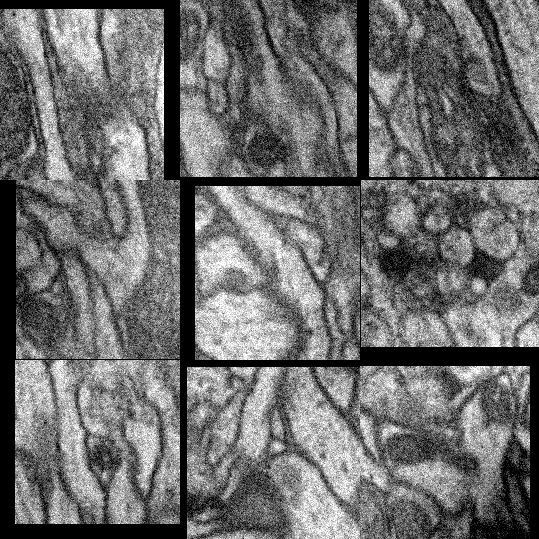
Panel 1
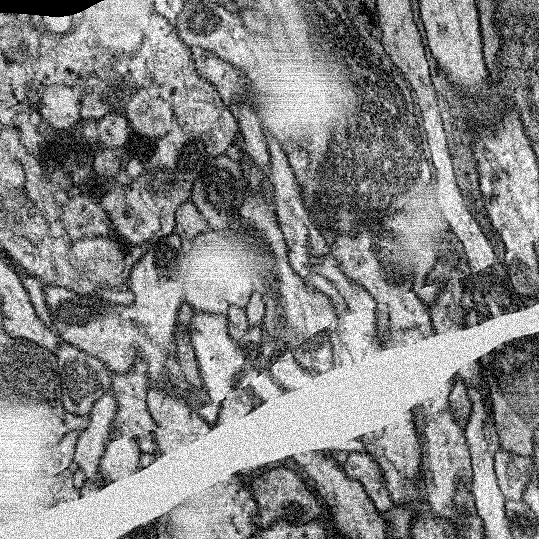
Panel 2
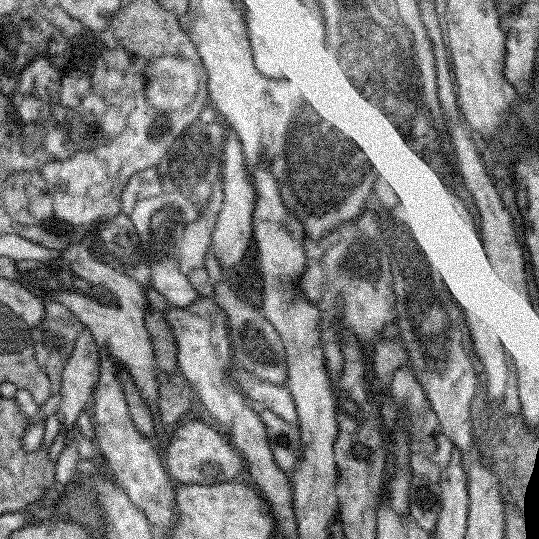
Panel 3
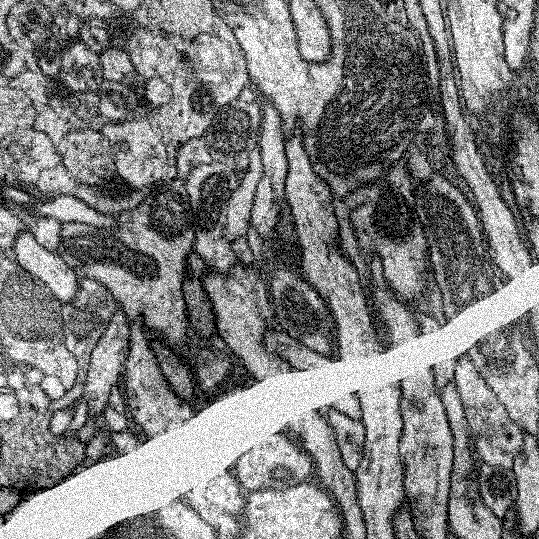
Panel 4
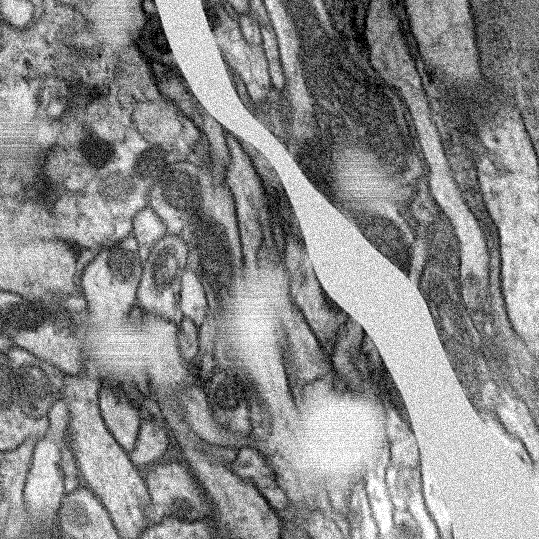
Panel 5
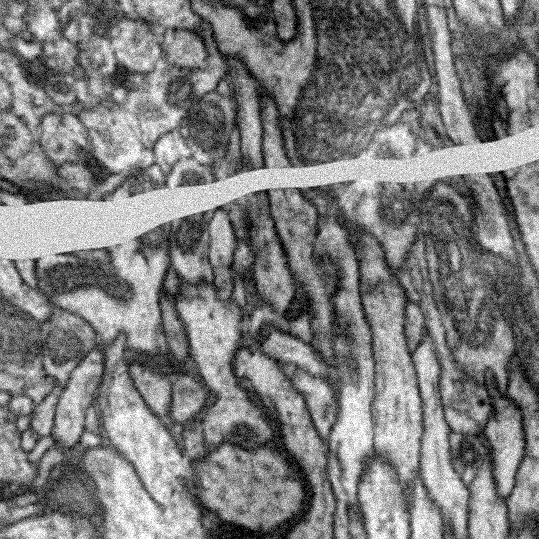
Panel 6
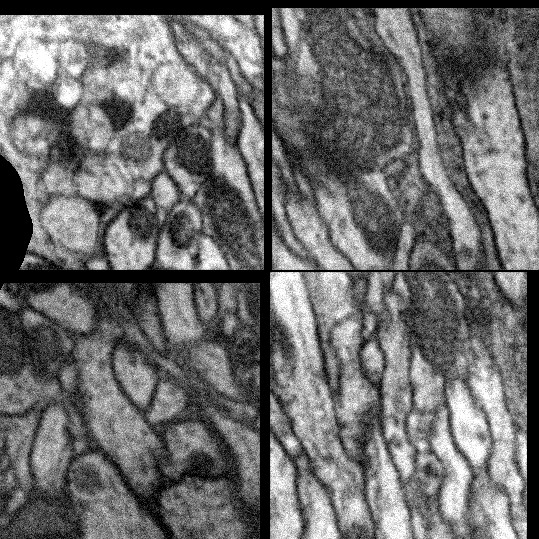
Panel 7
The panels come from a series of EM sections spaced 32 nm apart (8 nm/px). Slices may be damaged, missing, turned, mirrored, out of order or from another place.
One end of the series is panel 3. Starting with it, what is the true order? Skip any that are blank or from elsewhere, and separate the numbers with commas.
3, 4, 6, 1, 2, 5, 7

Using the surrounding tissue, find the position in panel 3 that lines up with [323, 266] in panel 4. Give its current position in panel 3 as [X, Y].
[286, 305]

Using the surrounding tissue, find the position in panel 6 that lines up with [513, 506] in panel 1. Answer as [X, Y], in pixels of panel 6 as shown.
[167, 329]

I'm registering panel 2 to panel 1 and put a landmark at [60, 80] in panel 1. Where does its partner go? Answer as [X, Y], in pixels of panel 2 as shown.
[447, 101]

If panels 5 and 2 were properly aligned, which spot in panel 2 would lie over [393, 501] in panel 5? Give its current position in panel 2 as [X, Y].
[502, 493]

